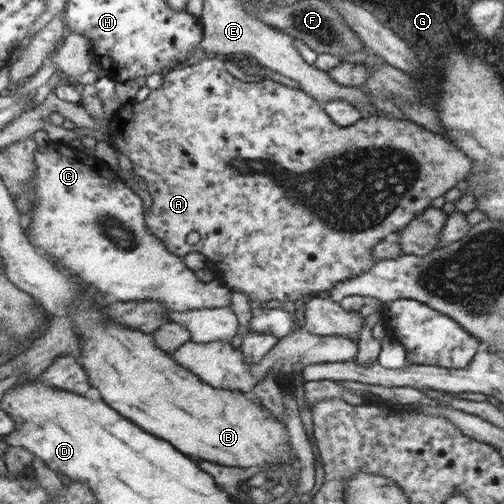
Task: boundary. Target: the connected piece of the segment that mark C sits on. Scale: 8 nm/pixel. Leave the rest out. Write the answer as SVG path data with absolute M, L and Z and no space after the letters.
M49 143L37 149L35 162L38 169L30 185L36 192L36 205L32 214L27 216L29 220L25 225L35 246L56 266L63 267L63 270L81 278L101 293L113 295L118 301L161 302L172 312L231 306L232 290L228 286L215 280L201 282L187 267L183 255L175 254L161 238L145 229L146 214L141 196L135 194L133 188L129 190L115 172L115 188L111 188L111 180L101 174L103 164L97 156L79 156L67 146Z

